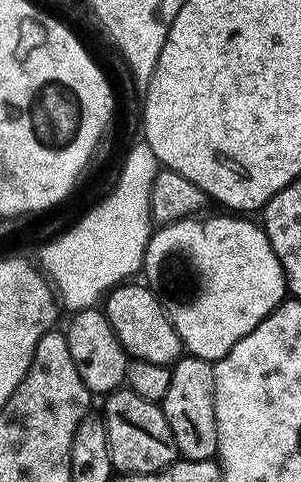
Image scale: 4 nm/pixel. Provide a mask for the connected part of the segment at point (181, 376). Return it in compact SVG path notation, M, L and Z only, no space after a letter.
M186 355L172 370L171 387L161 407L172 427L172 435L176 435L179 454L188 461L215 460L218 455L218 424L214 365L199 357Z

